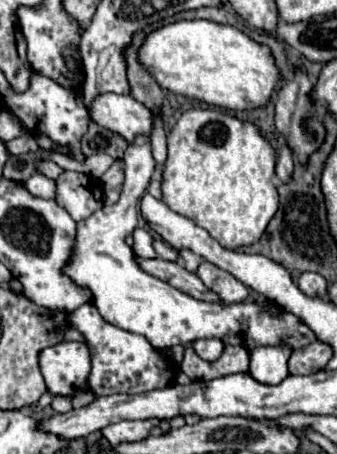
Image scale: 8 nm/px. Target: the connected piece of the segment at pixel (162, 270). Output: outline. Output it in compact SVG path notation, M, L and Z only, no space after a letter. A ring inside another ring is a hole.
M135 258L139 262L139 266L149 272L151 276L171 284L173 288L193 296L195 300L203 300L203 302L211 302L211 304L223 304L223 300L219 298L219 294L211 292L201 280L197 274L185 270L183 266L179 266L177 262L167 262L167 260L161 260L161 258L155 258L155 260L141 260L141 258Z

